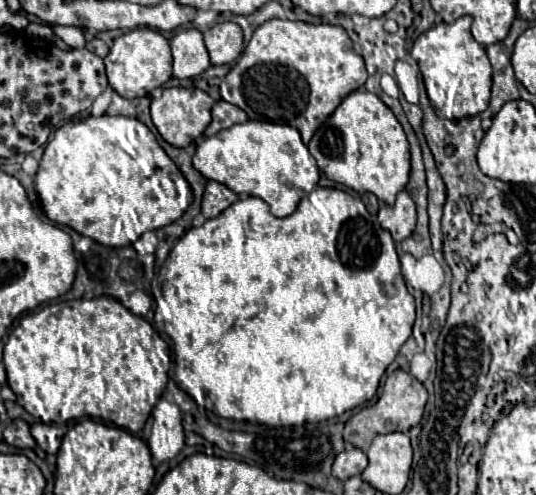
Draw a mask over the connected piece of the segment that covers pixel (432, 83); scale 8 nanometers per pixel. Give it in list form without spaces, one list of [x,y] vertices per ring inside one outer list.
[[[462,16],[452,24],[440,22],[420,34],[412,46],[412,58],[418,62],[430,104],[438,116],[458,120],[484,112],[490,100],[492,66],[484,46],[480,46],[470,32],[472,18]]]

